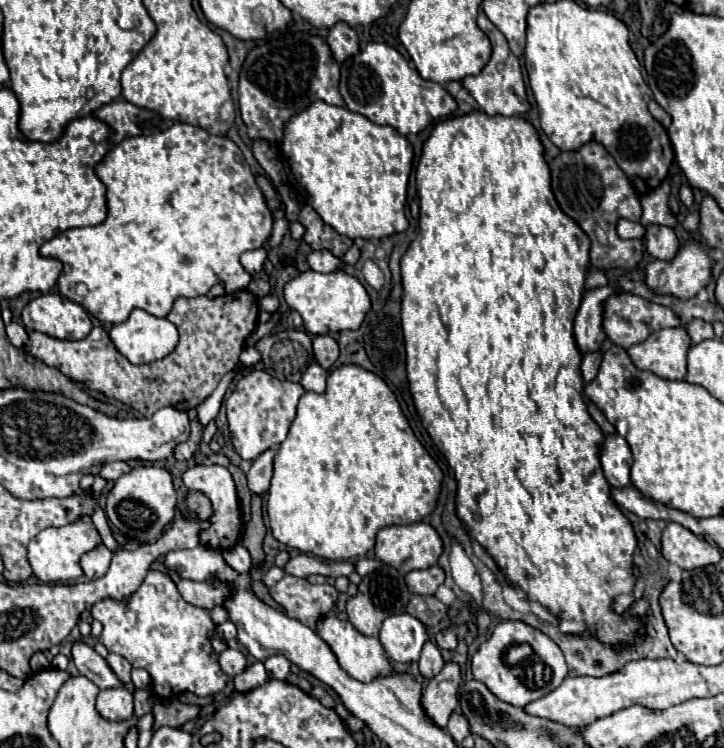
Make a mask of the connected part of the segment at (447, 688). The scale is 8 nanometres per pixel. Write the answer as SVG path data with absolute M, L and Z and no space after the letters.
M446 663L444 669L434 679L430 679L428 687L422 693L422 709L426 717L442 729L446 727L454 707L458 705L458 683L460 667Z

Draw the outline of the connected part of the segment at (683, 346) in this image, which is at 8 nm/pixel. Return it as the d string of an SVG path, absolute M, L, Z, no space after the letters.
M666 327L654 331L646 341L628 349L638 369L652 371L662 379L680 381L686 377L686 355L690 335L684 327Z

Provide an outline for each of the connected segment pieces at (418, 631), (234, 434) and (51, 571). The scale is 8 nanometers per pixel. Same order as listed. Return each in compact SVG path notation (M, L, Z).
M410 613L392 615L382 623L380 643L388 657L398 663L418 661L422 645L428 641L426 627Z
M254 369L254 371L242 375L236 383L236 389L226 399L230 441L236 449L236 453L242 459L252 461L262 451L266 451L270 447L278 447L288 435L288 427L296 417L296 407L298 407L302 393L304 393L302 385L274 379L266 371Z
M80 519L78 523L66 527L48 527L40 531L28 545L28 561L32 567L34 577L44 583L58 583L58 581L72 581L82 575L80 569L80 555L94 549L100 543L100 535L92 525L92 519Z

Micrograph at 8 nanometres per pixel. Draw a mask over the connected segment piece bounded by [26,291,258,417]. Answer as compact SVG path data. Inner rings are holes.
M236 291L234 295L220 295L214 299L208 299L206 295L194 299L182 297L174 303L174 311L168 315L168 321L172 321L180 331L180 343L168 357L160 361L152 361L148 365L132 365L118 353L102 327L94 327L92 333L80 341L56 339L34 331L30 333L26 353L50 367L60 369L64 375L78 381L90 391L100 391L106 397L114 397L132 407L140 405L136 411L146 417L151 417L165 405L190 411L196 409L218 387L220 379L234 369L244 341L256 327L256 317L258 299L250 291ZM164 390L163 399L160 399L158 395L162 395L160 391Z

